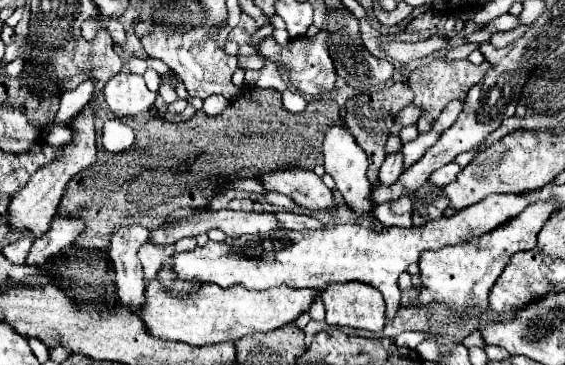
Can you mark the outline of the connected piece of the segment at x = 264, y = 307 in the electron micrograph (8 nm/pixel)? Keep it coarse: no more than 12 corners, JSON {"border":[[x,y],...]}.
{"border":[[146,285],[148,331],[190,345],[290,325],[318,289]]}

